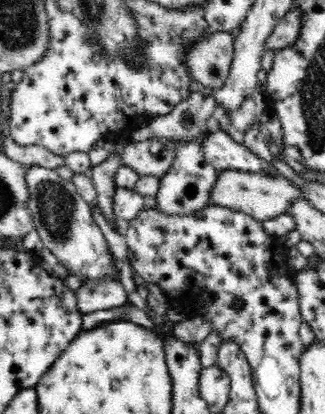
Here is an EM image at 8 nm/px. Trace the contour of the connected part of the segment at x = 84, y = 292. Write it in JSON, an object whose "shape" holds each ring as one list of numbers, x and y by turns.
{"shape":[[120,281,82,285,76,291,77,310,82,315,93,311,111,311,127,303,127,293]]}

